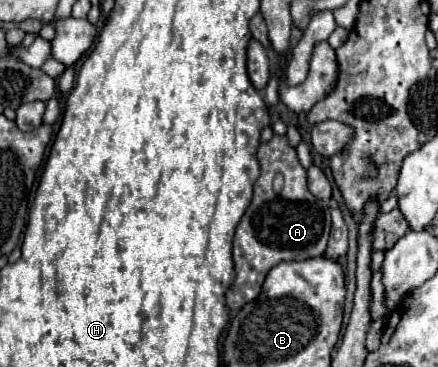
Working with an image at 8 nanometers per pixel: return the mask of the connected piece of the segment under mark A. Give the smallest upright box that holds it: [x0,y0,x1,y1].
[226,136,330,310]

